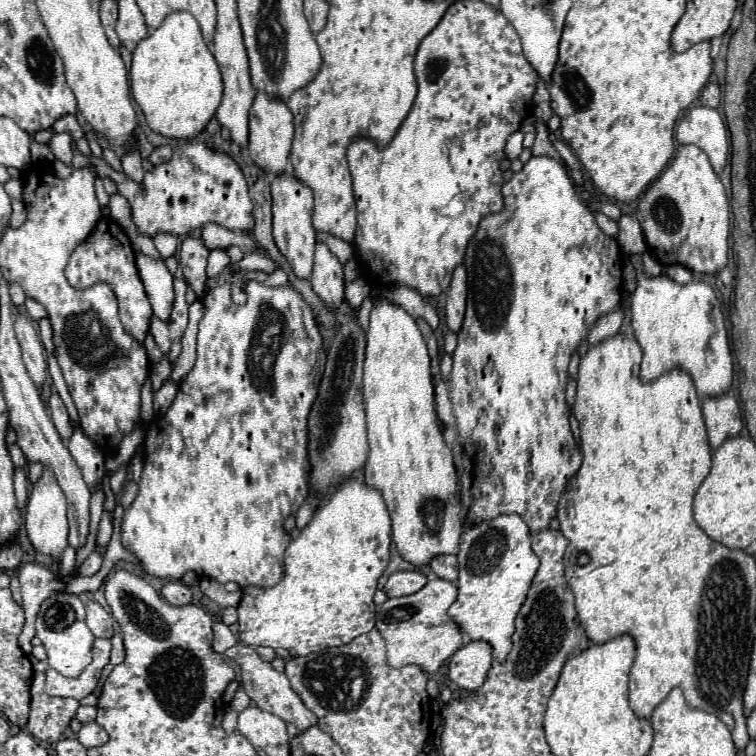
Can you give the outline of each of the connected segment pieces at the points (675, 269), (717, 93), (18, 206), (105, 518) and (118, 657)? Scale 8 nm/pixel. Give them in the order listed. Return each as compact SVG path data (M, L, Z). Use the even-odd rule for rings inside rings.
M679 264L669 266L669 268L665 270L665 274L667 274L669 278L673 278L675 282L679 282L679 284L687 284L687 282L691 282L691 280L693 280L691 270L687 270L685 266L679 266Z
M707 84L705 88L703 88L703 92L701 92L701 104L703 106L709 106L709 108L717 108L719 106L719 102L721 102L721 90L719 90L719 86L717 84Z
M13 200L13 214L11 214L11 226L19 228L27 218L27 208L21 200Z
M103 512L101 524L99 524L99 532L97 532L97 544L99 546L107 546L109 538L111 538L111 514Z
M115 634L111 638L111 644L113 644L113 648L111 648L111 664L121 664L125 660L125 646L123 646L121 634Z

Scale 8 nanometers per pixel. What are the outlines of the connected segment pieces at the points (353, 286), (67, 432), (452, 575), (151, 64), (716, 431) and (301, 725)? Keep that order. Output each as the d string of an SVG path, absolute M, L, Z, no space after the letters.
M355 280L355 282L347 284L347 288L345 288L345 300L353 306L353 310L359 310L359 306L367 298L367 294L369 294L369 288L363 280Z
M53 392L51 398L49 398L49 408L51 408L51 420L59 432L59 436L63 440L67 440L71 434L73 434L73 428L71 428L71 422L69 422L69 414L67 414L67 408L65 404L61 402L59 394Z
M449 554L437 556L433 558L429 568L443 580L449 580L449 582L457 580L457 556L449 556Z
M173 12L133 50L129 70L131 94L145 114L149 128L167 138L195 138L205 130L207 122L223 96L219 66L201 38L197 20L189 12Z
M723 394L719 398L705 398L703 418L709 434L709 444L713 450L719 448L723 440L737 436L743 428L739 404L731 394Z
M237 642L233 648L225 650L225 656L231 658L231 660L235 660L237 666L241 668L243 690L257 704L257 708L261 708L265 712L271 712L271 714L279 716L285 722L293 722L299 730L307 730L307 728L311 728L311 726L317 724L315 714L311 710L307 710L307 706L301 702L301 698L293 692L287 676L283 672L277 672L269 662L263 662L253 646L247 646L243 642Z

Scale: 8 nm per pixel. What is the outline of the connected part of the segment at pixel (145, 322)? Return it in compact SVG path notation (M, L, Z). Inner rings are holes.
M101 218L95 230L73 250L69 264L65 268L67 280L75 288L89 288L97 282L107 282L113 292L117 294L119 300L119 318L125 330L143 344L147 330L149 330L149 320L151 320L151 304L147 300L143 282L139 278L139 270L135 264L135 252L131 248L129 238L125 232L111 220L111 218Z

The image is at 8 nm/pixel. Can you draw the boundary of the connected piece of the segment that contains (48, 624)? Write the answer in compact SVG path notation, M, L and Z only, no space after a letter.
M57 594L47 598L37 614L37 638L47 650L47 664L67 678L77 678L91 662L91 646L95 636L85 624L85 604L75 594Z

